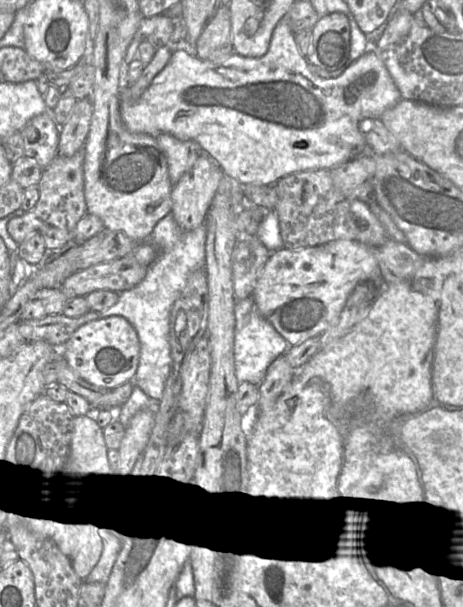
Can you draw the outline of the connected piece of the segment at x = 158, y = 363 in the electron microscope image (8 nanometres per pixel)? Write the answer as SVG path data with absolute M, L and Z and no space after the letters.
M171 213L157 222L147 241L153 245L158 252L156 259L147 267L144 279L134 288L119 293L119 299L115 305L100 312L100 318L111 316L122 316L126 318L135 328L140 341L140 358L137 371L131 381L140 388L151 399L161 401L165 385L171 370L170 349L170 314L171 309L186 286L189 276L196 270L204 268L205 265L205 240L206 230L200 225L192 231L182 231L177 225Z

